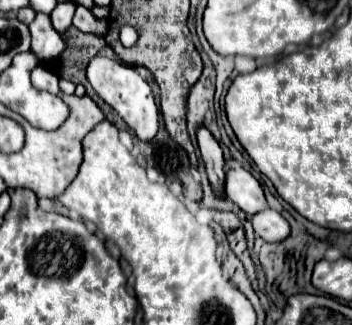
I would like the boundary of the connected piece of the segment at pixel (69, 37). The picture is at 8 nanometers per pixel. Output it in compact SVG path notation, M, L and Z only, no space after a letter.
M69 27L65 33L61 33L65 41L65 51L59 57L59 77L73 81L73 83L83 83L87 85L85 77L85 67L95 55L107 55L115 57L113 49L105 43L103 37L97 37L93 33L83 33L77 27Z

